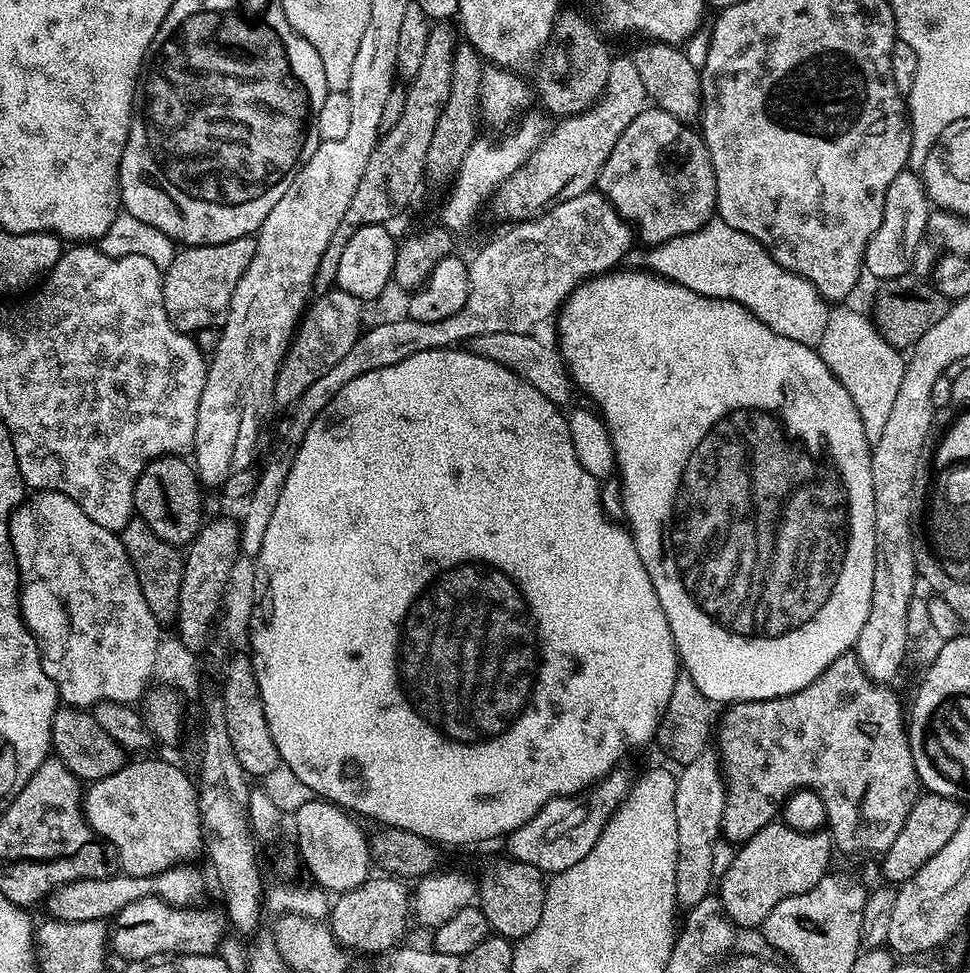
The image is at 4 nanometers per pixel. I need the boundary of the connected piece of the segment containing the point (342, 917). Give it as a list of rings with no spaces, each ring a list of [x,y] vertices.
[[[392,874],[373,875],[365,884],[335,897],[330,908],[330,927],[341,947],[356,952],[391,953],[410,925],[410,888]]]

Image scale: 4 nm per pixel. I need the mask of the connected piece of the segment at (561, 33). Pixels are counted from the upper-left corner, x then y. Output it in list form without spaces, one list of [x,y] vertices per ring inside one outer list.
[[[561,11],[556,17],[556,25],[548,44],[534,65],[534,92],[538,100],[544,103],[543,111],[553,112],[556,118],[585,112],[604,93],[610,78],[612,57],[613,53],[608,52],[595,26],[582,13]]]

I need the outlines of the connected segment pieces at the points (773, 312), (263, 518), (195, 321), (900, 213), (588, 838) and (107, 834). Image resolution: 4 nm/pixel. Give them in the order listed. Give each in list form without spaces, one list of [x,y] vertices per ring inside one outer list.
[[[719,218],[707,220],[698,230],[690,234],[682,234],[678,238],[670,238],[670,242],[659,245],[656,261],[650,264],[651,271],[661,275],[665,280],[672,280],[675,284],[686,286],[703,296],[718,298],[719,300],[733,300],[738,302],[758,322],[770,326],[774,334],[782,334],[782,338],[790,338],[794,342],[802,342],[813,346],[819,345],[822,334],[826,330],[829,301],[825,300],[810,281],[798,274],[786,270],[754,238],[742,234],[742,230],[734,230]]]
[[[598,190],[575,195],[570,199],[561,199],[542,215],[532,220],[515,223],[507,228],[510,229],[484,245],[473,260],[469,261],[470,294],[467,295],[466,306],[462,310],[450,314],[447,318],[442,318],[441,321],[418,322],[417,319],[401,316],[398,320],[382,322],[370,330],[365,329],[355,340],[349,353],[337,365],[322,374],[322,377],[318,378],[305,394],[302,394],[302,398],[296,400],[291,407],[292,416],[282,440],[271,452],[262,470],[260,469],[255,488],[245,503],[244,518],[240,520],[240,536],[248,536],[248,540],[263,541],[266,529],[274,516],[275,507],[278,506],[279,495],[285,489],[286,477],[290,474],[290,467],[294,464],[298,446],[302,444],[302,439],[313,424],[314,418],[325,409],[334,394],[346,386],[347,382],[369,373],[370,370],[378,370],[382,366],[392,366],[397,362],[402,362],[411,354],[421,353],[422,350],[453,347],[470,342],[474,337],[482,334],[533,333],[536,326],[540,325],[548,316],[553,317],[557,313],[561,304],[567,300],[569,293],[577,285],[586,279],[603,275],[605,272],[619,267],[621,265],[619,263],[627,254],[631,244],[634,244],[633,229],[617,214],[612,204]]]
[[[255,235],[234,238],[221,244],[194,244],[177,251],[168,268],[163,269],[162,298],[166,314],[178,331],[195,334],[203,327],[221,327],[230,310],[234,286],[242,278],[256,250]]]
[[[912,170],[900,172],[898,178],[894,178],[894,182],[890,182],[890,186],[886,190],[886,206],[882,214],[882,226],[878,226],[878,230],[874,230],[874,238],[870,238],[870,242],[866,246],[864,272],[867,275],[872,275],[876,279],[876,282],[909,275],[910,269],[913,267],[916,259],[916,252],[922,246],[920,239],[926,230],[926,222],[929,215],[930,201],[928,191],[924,189],[923,179]]]
[[[620,771],[609,772],[603,780],[597,780],[591,788],[579,795],[556,796],[550,802],[546,802],[546,806],[542,806],[542,810],[538,810],[538,814],[534,814],[534,818],[530,818],[530,822],[518,826],[518,830],[514,830],[507,837],[507,855],[518,862],[526,862],[526,866],[534,866],[539,872],[545,874],[570,870],[570,866],[582,862],[582,858],[586,858],[586,854],[590,854],[590,850],[594,850],[594,842],[598,842],[602,830],[608,824],[608,819],[628,799],[628,794],[632,791],[633,777],[630,778],[626,773]]]
[[[136,758],[133,762],[125,763],[123,768],[119,768],[114,774],[110,774],[101,780],[91,781],[87,785],[86,791],[82,796],[82,807],[84,809],[84,819],[88,825],[97,834],[107,840],[115,857],[119,871],[125,876],[153,876],[154,874],[162,874],[162,870],[170,870],[175,864],[195,861],[195,856],[202,852],[202,831],[200,812],[197,808],[197,785],[188,778],[176,764],[171,764],[168,760],[144,760],[148,758]]]

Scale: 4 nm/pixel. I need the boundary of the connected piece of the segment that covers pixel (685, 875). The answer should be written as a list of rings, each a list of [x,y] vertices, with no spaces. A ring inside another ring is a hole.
[[[707,748],[692,763],[683,765],[676,779],[674,818],[677,819],[678,827],[678,866],[675,867],[675,890],[676,903],[681,909],[693,908],[713,889],[713,849],[722,836],[721,820],[724,812],[725,785],[719,755]]]

